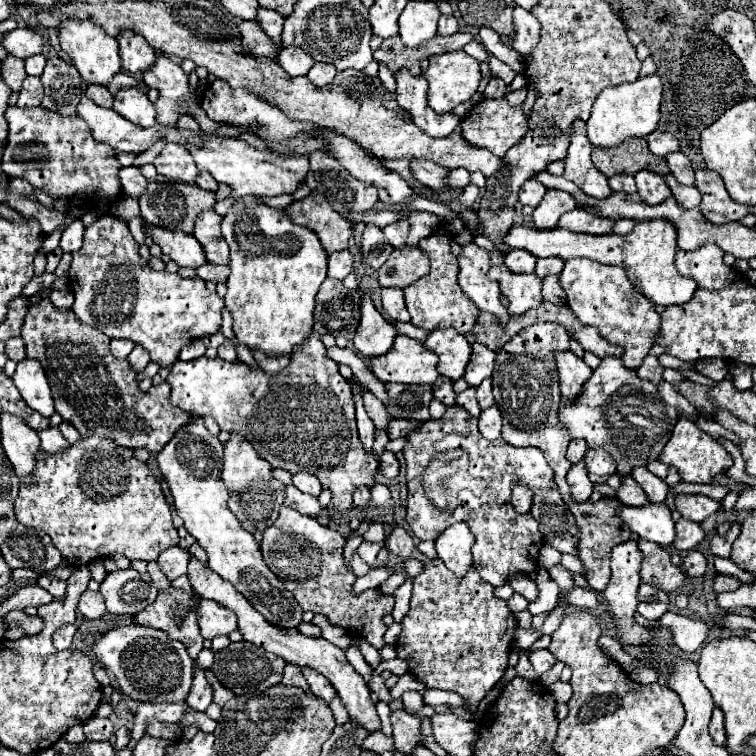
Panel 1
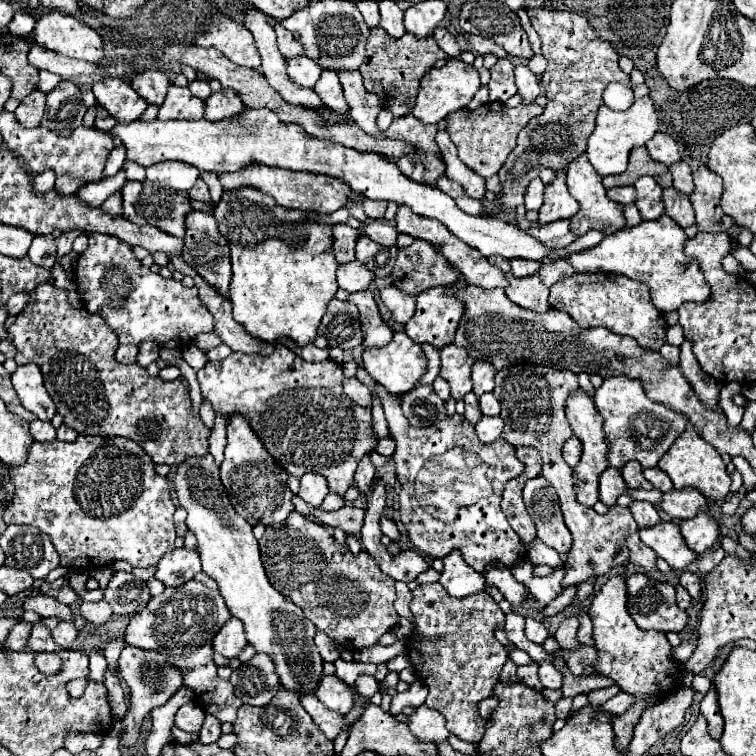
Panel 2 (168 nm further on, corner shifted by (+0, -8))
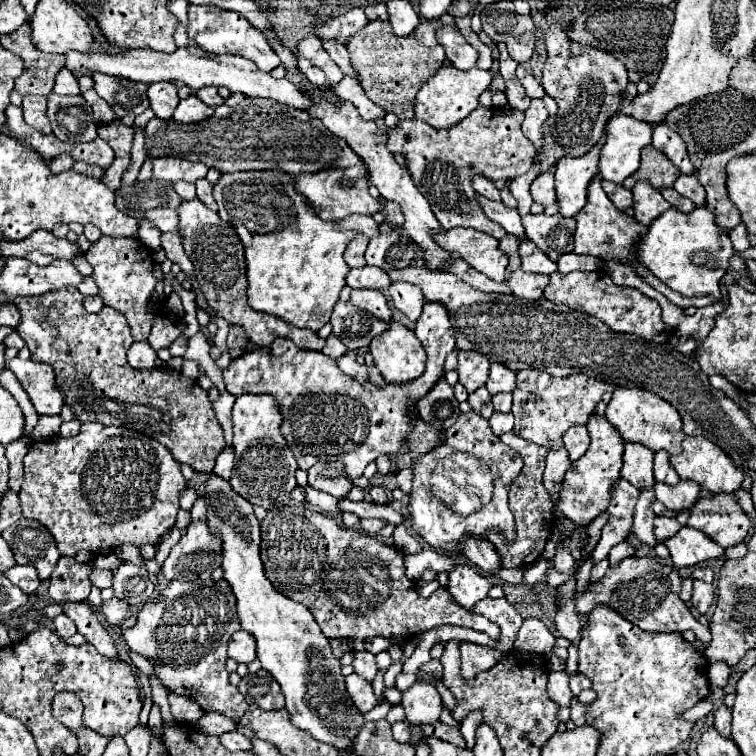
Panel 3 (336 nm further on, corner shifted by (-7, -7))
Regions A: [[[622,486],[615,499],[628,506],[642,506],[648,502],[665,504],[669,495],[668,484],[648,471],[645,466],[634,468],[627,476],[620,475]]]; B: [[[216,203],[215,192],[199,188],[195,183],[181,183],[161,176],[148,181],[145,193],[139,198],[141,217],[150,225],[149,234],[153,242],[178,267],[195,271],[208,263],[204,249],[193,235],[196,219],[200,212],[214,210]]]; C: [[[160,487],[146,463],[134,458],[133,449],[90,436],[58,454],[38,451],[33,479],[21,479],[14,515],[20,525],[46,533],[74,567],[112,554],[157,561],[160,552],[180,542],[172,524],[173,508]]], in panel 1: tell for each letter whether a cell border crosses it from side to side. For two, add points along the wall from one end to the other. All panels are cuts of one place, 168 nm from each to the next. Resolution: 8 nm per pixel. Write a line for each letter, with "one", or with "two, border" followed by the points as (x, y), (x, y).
A: two, border (631, 475), (644, 492), (648, 501)
B: two, border (150, 226), (153, 224), (166, 229), (180, 230), (192, 235)
C: one

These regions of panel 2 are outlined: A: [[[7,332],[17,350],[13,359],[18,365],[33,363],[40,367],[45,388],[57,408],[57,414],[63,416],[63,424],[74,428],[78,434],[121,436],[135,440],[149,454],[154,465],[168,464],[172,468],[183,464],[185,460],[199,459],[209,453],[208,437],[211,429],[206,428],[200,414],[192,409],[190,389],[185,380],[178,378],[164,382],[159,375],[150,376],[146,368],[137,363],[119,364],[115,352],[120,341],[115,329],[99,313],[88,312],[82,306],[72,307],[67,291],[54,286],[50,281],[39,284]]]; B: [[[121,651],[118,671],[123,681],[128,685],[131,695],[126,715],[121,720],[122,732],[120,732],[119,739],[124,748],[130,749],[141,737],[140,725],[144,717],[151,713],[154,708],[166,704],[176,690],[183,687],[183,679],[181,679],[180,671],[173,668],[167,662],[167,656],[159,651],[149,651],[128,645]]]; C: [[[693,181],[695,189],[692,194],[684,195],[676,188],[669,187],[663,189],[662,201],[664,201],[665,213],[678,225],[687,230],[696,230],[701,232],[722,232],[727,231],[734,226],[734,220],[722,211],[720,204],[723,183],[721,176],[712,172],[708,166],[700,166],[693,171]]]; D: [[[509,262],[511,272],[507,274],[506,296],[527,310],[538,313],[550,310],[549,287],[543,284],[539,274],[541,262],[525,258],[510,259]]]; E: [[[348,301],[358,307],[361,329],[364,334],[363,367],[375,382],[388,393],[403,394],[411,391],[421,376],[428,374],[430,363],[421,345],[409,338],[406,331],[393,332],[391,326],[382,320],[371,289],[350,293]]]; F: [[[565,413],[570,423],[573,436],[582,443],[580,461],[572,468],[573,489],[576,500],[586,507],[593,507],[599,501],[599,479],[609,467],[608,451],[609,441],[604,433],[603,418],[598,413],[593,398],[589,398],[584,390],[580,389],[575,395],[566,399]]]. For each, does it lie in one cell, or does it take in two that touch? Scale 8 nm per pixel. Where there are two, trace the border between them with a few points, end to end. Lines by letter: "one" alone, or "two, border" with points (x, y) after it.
A: one
B: one
C: two, border (689, 195), (688, 197), (693, 208), (694, 228)
D: two, border (511, 272), (516, 277), (538, 273)
E: two, border (393, 332), (391, 339), (387, 343), (364, 349)
F: one

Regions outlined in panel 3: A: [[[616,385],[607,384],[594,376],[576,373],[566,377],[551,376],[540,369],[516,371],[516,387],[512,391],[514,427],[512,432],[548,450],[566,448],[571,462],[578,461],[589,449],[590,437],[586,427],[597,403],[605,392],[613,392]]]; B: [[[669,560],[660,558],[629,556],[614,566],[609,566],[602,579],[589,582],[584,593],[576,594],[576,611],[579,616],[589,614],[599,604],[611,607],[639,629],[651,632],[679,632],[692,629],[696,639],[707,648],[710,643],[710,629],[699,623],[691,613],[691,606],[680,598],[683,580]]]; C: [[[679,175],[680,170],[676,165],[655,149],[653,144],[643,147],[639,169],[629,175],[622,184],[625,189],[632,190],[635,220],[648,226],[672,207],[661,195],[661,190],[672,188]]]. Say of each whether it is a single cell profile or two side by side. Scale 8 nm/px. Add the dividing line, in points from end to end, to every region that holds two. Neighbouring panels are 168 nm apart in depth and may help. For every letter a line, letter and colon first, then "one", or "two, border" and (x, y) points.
A: two, border (585, 424), (573, 424), (562, 435), (564, 447)
B: one
C: two, border (632, 190), (642, 179), (647, 180), (660, 190)

